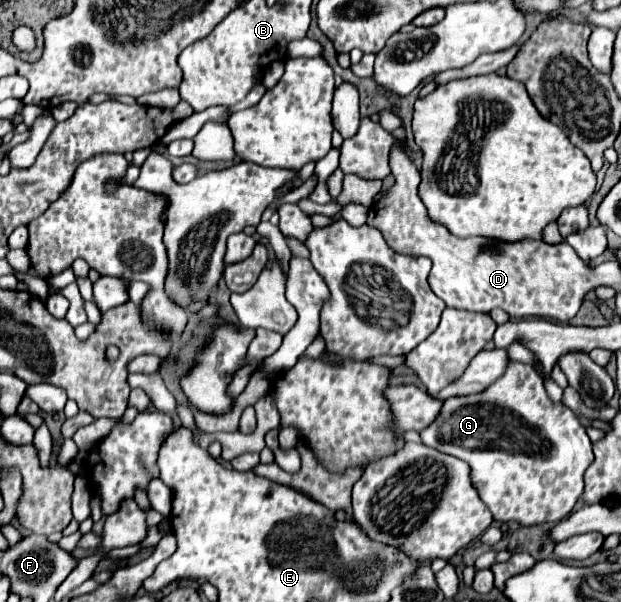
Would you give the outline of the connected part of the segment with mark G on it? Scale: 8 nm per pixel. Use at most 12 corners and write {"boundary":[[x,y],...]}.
{"boundary":[[533,366],[449,398],[421,440],[497,522],[559,522],[593,444]]}

